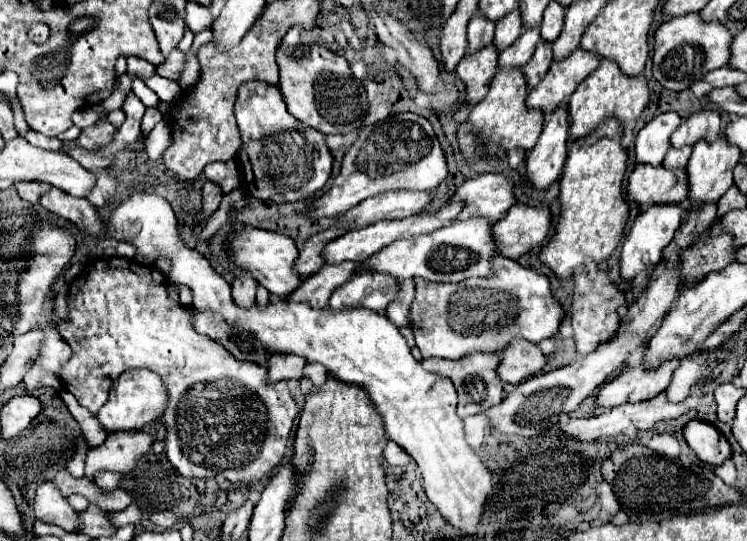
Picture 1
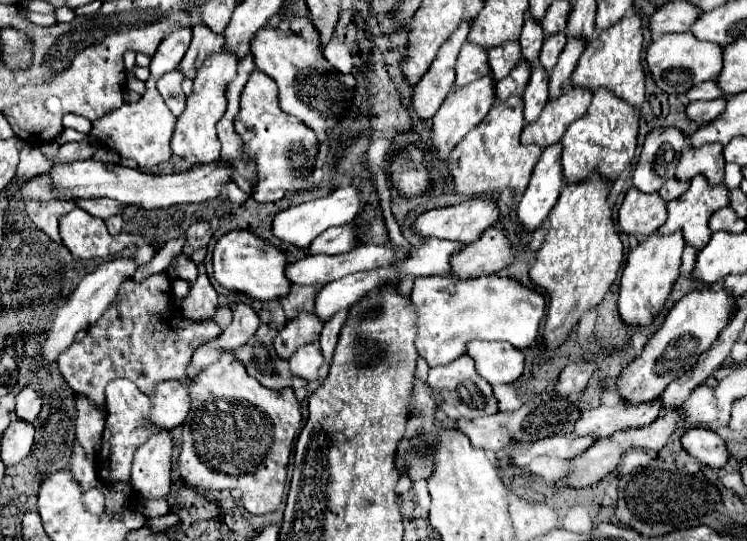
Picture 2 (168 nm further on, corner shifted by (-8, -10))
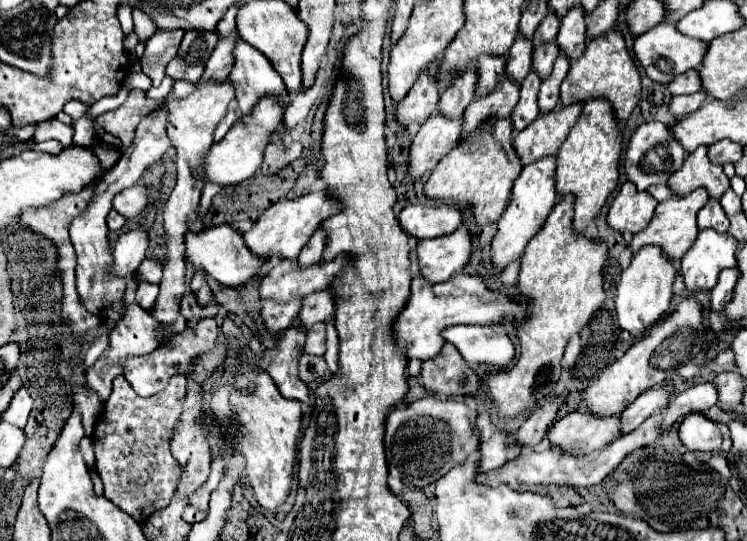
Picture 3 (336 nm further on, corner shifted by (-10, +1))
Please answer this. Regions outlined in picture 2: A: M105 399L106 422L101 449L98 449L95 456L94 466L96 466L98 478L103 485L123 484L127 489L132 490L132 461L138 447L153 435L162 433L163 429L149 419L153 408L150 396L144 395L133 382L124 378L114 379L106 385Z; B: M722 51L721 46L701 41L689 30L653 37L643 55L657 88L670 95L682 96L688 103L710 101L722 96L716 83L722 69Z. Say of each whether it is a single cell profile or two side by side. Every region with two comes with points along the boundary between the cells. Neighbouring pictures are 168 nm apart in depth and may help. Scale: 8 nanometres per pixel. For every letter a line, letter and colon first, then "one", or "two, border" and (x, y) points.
A: one
B: two, border (715, 80), (706, 79), (696, 82), (683, 96)

